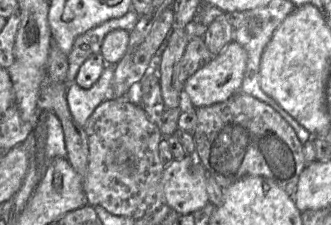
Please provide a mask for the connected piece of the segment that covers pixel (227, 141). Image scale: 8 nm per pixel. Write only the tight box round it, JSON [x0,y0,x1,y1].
[193,92,306,199]

